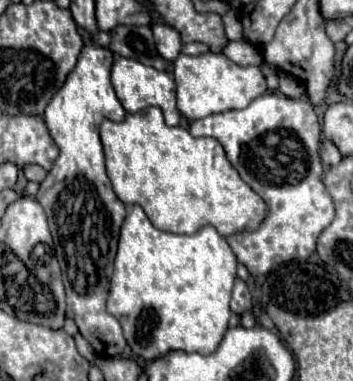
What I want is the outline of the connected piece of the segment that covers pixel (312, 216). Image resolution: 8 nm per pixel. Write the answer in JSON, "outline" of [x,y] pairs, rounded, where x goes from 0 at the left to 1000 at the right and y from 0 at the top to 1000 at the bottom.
{"outline":[[[748,244],[697,286],[544,318],[538,349],[550,360],[618,365],[680,465],[759,538],[759,564],[725,606],[663,612],[640,627],[708,722],[754,722],[776,696],[878,675],[907,606],[946,575],[946,533],[912,480],[918,444],[901,407],[907,323],[884,276],[793,244]]]}

